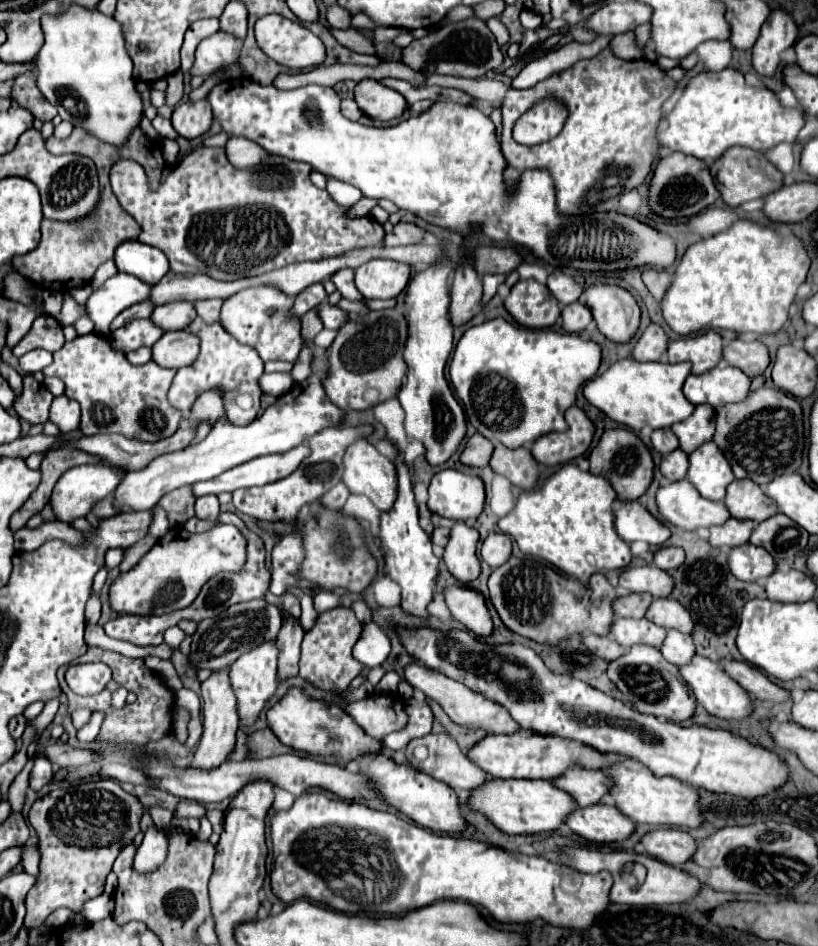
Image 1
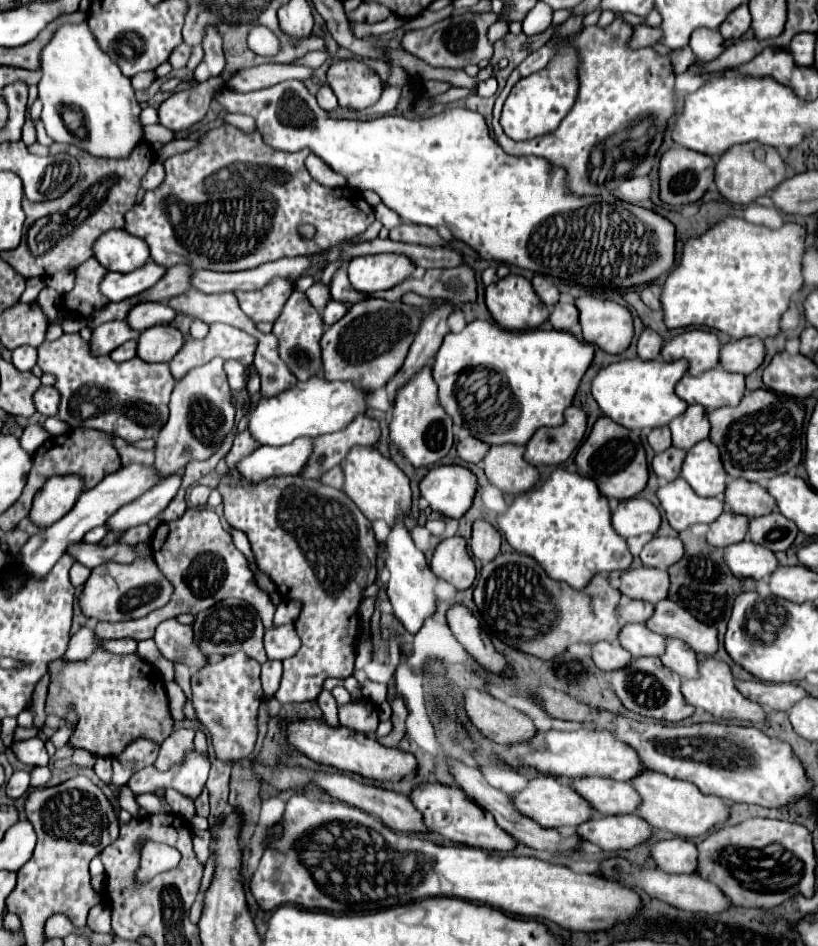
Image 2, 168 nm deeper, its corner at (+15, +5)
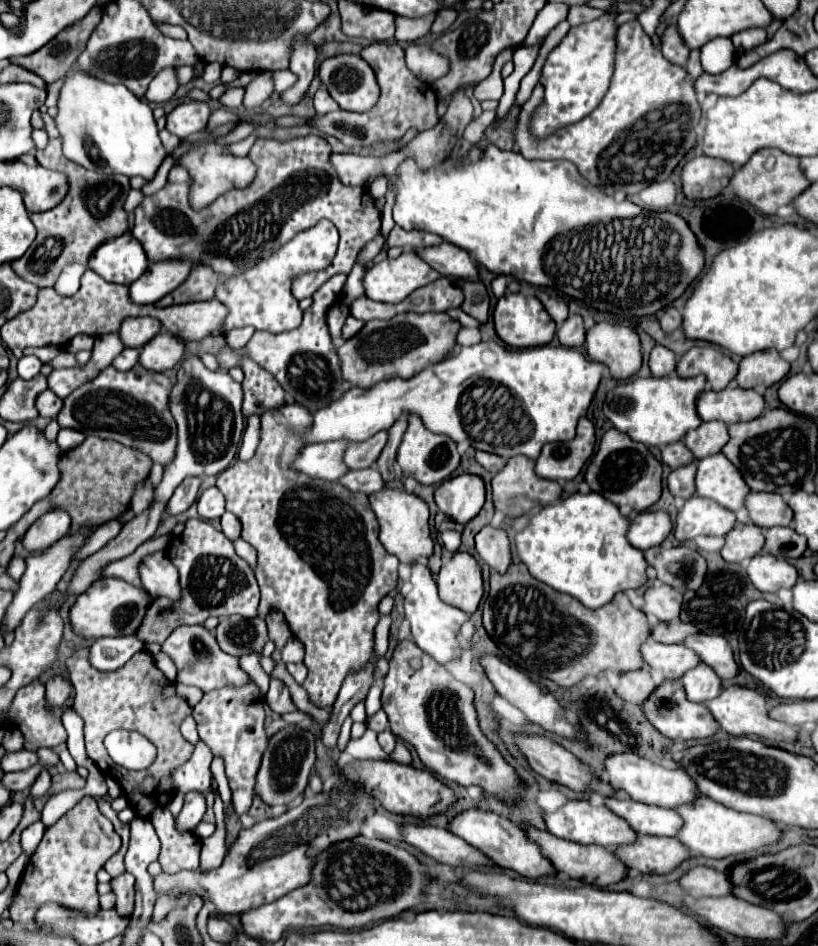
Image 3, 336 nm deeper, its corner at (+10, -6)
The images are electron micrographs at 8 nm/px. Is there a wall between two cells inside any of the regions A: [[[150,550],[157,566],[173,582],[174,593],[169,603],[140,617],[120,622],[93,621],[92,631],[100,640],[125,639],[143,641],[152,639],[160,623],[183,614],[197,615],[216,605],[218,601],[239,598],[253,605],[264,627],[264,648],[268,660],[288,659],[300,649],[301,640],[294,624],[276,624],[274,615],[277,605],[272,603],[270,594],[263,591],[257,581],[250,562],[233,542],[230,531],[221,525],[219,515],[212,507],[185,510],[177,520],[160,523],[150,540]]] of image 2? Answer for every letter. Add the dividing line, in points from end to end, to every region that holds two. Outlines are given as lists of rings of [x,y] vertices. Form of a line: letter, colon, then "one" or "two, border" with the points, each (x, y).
A: one

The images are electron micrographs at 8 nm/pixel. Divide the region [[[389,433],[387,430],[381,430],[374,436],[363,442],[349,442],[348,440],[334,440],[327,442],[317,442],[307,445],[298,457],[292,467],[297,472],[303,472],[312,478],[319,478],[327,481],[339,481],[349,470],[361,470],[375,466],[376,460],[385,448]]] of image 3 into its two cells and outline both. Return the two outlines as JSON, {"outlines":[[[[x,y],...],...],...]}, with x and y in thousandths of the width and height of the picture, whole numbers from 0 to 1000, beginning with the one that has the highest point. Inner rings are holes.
{"outlines":[[[[466,455],[444,467],[427,467],[419,479],[419,489],[427,497],[441,497],[458,493],[460,486],[471,474],[476,458]]],[[[421,464],[375,470],[361,483],[357,494],[381,505],[414,508],[427,499],[419,489],[419,479],[424,476],[424,470],[427,466]]]]}

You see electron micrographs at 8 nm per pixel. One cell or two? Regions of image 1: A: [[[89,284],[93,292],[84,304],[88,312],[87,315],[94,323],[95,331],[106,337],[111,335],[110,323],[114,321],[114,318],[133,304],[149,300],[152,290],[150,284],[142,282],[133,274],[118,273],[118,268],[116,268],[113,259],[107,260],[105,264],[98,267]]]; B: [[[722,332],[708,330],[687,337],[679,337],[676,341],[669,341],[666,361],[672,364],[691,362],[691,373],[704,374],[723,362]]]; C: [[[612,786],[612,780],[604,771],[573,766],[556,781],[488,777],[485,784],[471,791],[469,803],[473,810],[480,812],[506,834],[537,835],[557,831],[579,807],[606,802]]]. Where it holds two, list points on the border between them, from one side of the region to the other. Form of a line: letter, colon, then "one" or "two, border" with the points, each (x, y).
A: two, border (119, 273), (108, 277), (93, 291)
B: one
C: two, border (554, 783), (566, 791), (578, 807)

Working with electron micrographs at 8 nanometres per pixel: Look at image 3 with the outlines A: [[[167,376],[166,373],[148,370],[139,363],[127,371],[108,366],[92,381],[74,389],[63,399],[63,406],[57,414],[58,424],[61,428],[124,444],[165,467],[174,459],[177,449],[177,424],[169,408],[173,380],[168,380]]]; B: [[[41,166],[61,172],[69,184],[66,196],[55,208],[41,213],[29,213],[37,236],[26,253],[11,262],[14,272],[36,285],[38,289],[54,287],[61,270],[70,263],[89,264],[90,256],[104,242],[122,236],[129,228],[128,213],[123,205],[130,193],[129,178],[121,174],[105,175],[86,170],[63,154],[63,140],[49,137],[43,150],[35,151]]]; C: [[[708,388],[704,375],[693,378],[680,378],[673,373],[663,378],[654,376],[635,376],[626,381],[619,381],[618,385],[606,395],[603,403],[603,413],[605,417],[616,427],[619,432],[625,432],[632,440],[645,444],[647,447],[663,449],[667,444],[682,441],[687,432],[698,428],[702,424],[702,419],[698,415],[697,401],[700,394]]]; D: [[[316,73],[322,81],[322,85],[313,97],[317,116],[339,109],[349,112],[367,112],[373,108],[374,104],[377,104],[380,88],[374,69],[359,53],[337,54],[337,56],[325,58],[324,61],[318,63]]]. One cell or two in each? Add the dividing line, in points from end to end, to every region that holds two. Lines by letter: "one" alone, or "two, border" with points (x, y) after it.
A: one
B: one
C: one
D: two, border (322, 84), (330, 96), (340, 108)

